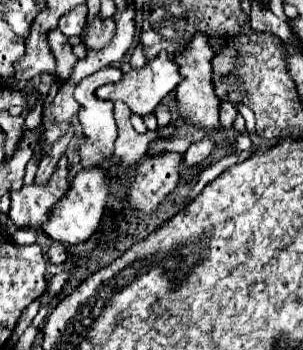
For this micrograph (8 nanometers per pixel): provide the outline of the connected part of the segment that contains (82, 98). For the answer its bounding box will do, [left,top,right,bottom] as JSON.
[76,65,122,167]

